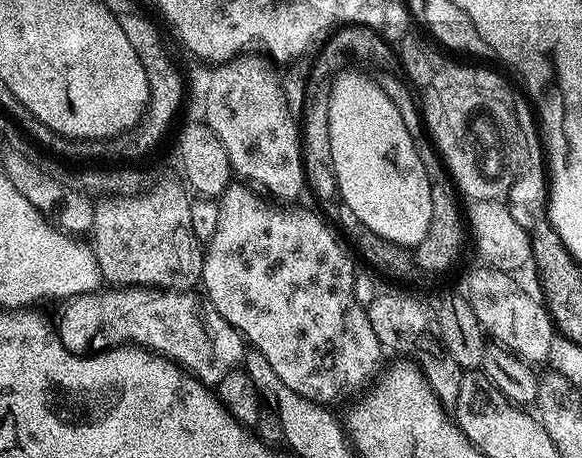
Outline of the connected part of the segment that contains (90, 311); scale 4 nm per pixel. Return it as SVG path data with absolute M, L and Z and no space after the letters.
M147 286L98 288L91 294L76 294L62 306L65 307L55 329L72 354L88 356L119 346L135 346L160 354L213 388L225 374L244 363L247 353L247 343L240 332L215 312L208 298L193 290L158 290Z

